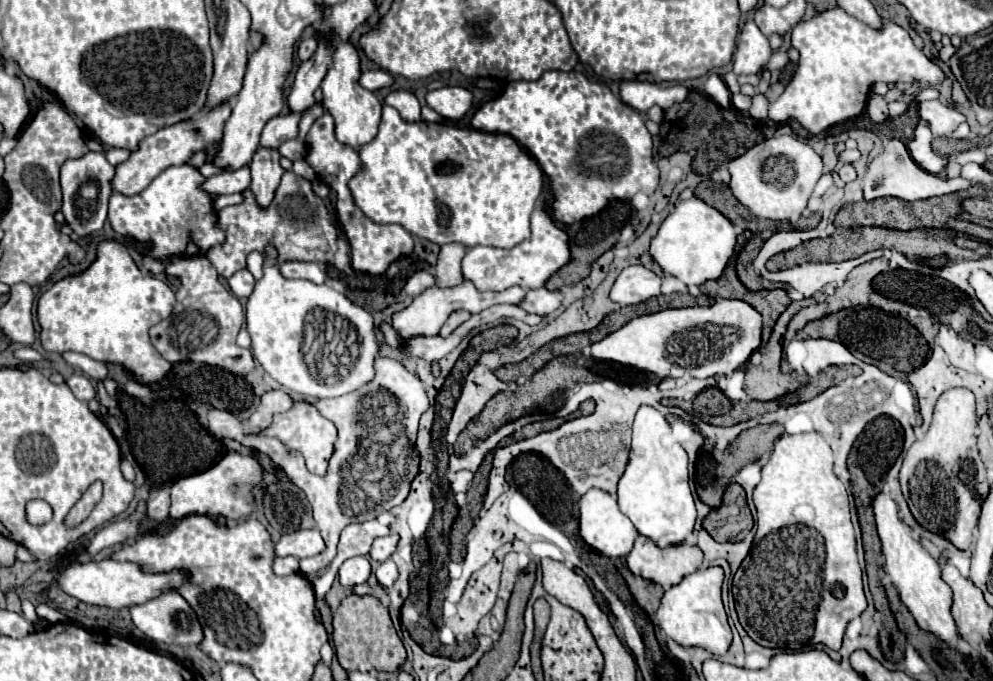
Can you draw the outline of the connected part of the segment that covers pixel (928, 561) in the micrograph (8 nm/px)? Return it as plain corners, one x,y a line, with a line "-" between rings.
878,493
872,499
872,513
876,519
878,535
882,539
882,555
884,555
884,571
892,579
898,589
902,603
908,607
912,617
916,619
918,627
938,635
950,647
956,645
956,625
950,615
952,605
952,591
940,577
938,561
922,547
920,541
912,537
912,531
904,527
902,519
898,517
898,505
888,493

